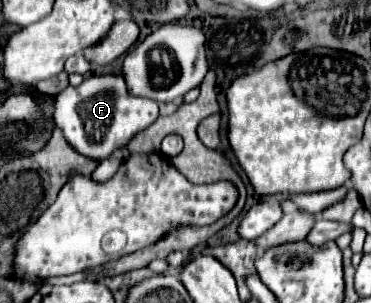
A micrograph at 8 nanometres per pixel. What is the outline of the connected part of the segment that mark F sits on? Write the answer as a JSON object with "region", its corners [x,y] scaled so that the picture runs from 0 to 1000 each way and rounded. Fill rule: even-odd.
{"region":[[[237,248],[210,287],[183,281],[167,307],[156,307],[140,393],[146,413],[173,432],[173,452],[183,472],[194,472],[194,485],[205,485],[205,498],[275,531],[313,492],[340,492],[356,446],[426,393],[426,340],[415,327],[350,314],[334,248]]]}

